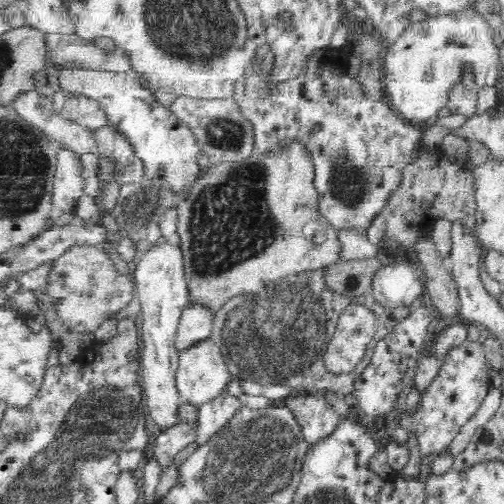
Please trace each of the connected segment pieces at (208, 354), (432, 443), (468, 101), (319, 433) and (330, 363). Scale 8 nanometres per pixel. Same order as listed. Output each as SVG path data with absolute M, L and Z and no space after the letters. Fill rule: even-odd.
M208 338L180 354L175 372L176 391L182 404L200 408L221 395L225 395L233 378L221 349L215 342L212 342L211 338Z
M466 346L452 350L451 356L441 366L438 376L422 396L416 414L409 416L401 410L400 425L417 436L420 452L427 460L433 454L450 446L461 432L462 426L466 425L479 410L490 389L484 349Z
M464 76L462 82L454 84L450 90L448 108L451 114L464 116L466 120L476 117L478 114L478 98L481 88L470 76Z
M298 393L285 402L300 424L304 441L312 446L334 433L344 417L334 412L323 394Z
M361 305L346 308L342 312L342 318L337 320L335 316L327 318L326 330L326 354L323 357L323 367L332 375L350 375L363 358L366 345L371 341L377 327L375 316Z

